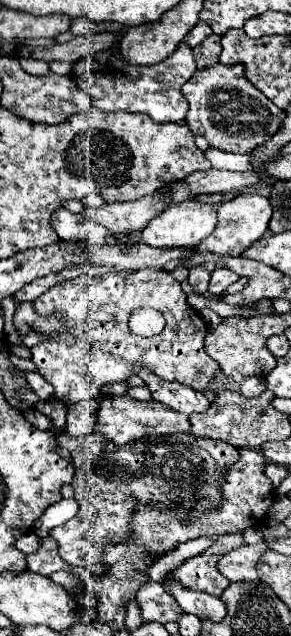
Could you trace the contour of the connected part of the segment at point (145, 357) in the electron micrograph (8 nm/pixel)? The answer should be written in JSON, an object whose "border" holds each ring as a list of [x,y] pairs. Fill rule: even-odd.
{"border":[[[142,269],[132,275],[80,275],[70,281],[62,281],[54,285],[54,289],[46,291],[34,301],[34,307],[40,315],[48,315],[52,311],[60,313],[68,325],[66,333],[56,335],[56,341],[40,343],[32,347],[32,361],[38,365],[38,373],[46,377],[48,383],[52,383],[56,397],[64,403],[80,403],[84,399],[100,395],[102,385],[116,383],[116,381],[128,381],[130,375],[138,371],[138,365],[146,367],[154,375],[158,375],[164,381],[180,381],[182,385],[188,385],[196,391],[208,389],[208,381],[220,371],[220,367],[204,353],[204,337],[208,333],[208,325],[200,313],[186,303],[186,293],[182,291],[180,283],[162,269]],[[138,307],[154,307],[158,309],[164,319],[166,327],[160,335],[154,337],[140,337],[134,335],[128,329],[128,317]]]}

